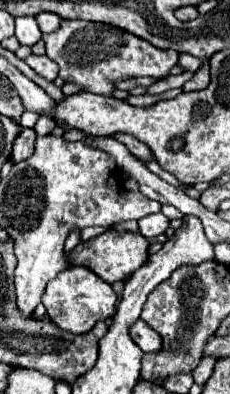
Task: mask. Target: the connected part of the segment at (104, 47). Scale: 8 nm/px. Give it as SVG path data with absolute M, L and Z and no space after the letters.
M62 20L60 28L42 36L48 58L54 60L60 68L60 78L66 82L80 84L84 90L110 96L114 92L116 80L136 78L136 76L152 76L156 80L168 76L170 68L178 64L176 50L160 50L144 42L142 38L128 34L116 26L86 22L86 20Z

